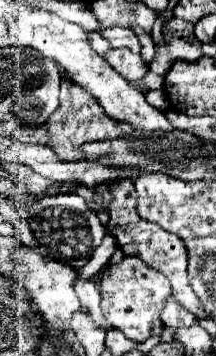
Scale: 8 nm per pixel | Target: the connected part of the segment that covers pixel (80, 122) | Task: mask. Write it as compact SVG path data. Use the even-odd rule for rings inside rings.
M75 86L73 90L61 90L59 100L61 100L61 104L55 110L55 114L39 130L29 130L29 134L31 134L29 142L47 144L57 154L57 158L61 158L61 160L75 160L75 156L79 152L79 146L83 142L117 138L117 136L125 136L125 134L129 134L133 130L125 122L111 120L105 114L105 110L99 106L99 102L87 90L83 90L79 86Z

